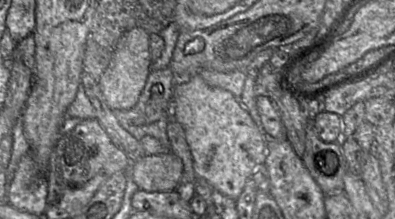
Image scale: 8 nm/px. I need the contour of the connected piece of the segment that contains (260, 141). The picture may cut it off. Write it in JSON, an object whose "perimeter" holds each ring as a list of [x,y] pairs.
{"perimeter":[[[196,74],[187,82],[177,83],[174,86],[171,116],[175,117],[184,129],[196,176],[207,180],[214,190],[236,201],[244,190],[247,180],[264,164],[267,155],[267,136],[242,106],[242,99],[225,89],[209,86],[200,74]]]}

